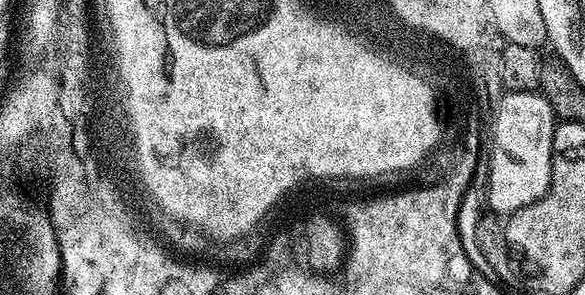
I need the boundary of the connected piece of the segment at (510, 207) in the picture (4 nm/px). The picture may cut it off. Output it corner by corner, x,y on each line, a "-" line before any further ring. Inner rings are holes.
510,90
499,95
496,110
494,106
494,117
490,122
490,153
488,160
486,159
486,169
488,172
488,200
487,209
491,213
499,216
507,216
518,212
518,208
526,208
526,204
534,204
548,190
548,185
552,183
552,141
554,140
554,132
558,125
556,113
552,111
552,105
544,99
544,95
535,90

